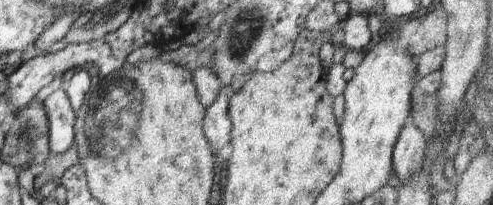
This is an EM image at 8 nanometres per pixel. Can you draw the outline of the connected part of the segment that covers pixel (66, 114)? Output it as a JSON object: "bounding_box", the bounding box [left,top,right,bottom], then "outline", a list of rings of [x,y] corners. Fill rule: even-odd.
{"bounding_box":[41,87,75,154],"outline":[[[64,87],[56,89],[41,104],[48,120],[49,149],[52,154],[63,154],[75,139],[75,111]]]}

